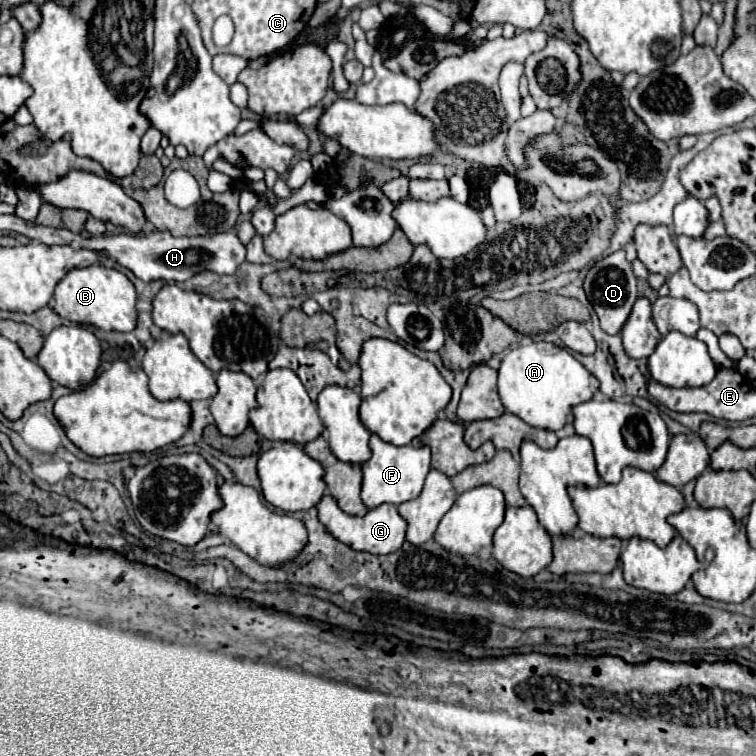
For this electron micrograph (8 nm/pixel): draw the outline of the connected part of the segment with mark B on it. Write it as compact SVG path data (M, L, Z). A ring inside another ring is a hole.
M89 265L81 269L71 269L55 287L53 311L75 323L95 325L103 331L123 331L129 333L135 329L137 311L135 311L135 287L133 283L117 269L105 269L101 265Z

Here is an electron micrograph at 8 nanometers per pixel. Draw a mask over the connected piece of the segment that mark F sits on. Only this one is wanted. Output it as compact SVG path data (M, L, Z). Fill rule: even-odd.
M371 435L369 447L371 447L373 455L369 461L365 461L361 465L361 469L363 469L363 487L361 487L363 503L369 509L373 509L383 503L399 505L399 503L419 497L425 477L431 471L431 449L427 449L425 445L423 447L413 447L413 445L397 447L397 445L383 441L379 435Z

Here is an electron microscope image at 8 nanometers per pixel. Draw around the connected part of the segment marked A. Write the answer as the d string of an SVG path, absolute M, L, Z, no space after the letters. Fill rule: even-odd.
M533 341L511 347L503 353L499 367L499 397L503 407L527 425L559 431L575 421L573 407L591 401L599 389L597 377L577 361L569 349L547 341Z

